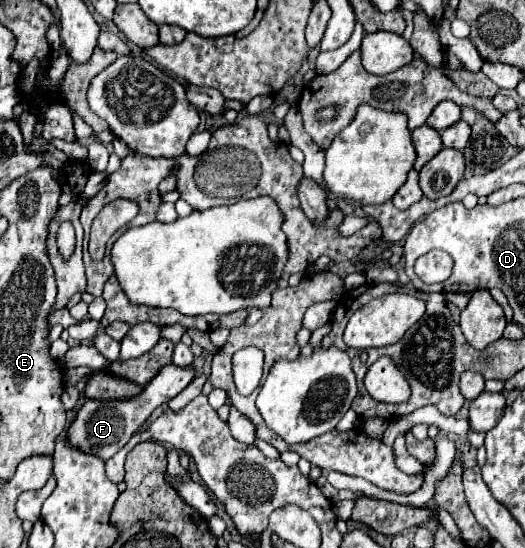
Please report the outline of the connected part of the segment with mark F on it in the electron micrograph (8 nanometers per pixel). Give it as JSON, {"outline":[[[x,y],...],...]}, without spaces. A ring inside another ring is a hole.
{"outline":[[[164,365],[156,377],[152,377],[140,395],[130,397],[126,401],[94,401],[94,399],[86,399],[84,405],[80,407],[80,411],[76,413],[74,421],[70,423],[70,427],[66,429],[66,441],[80,449],[82,453],[92,453],[96,457],[100,457],[102,461],[108,461],[114,453],[118,453],[128,441],[130,437],[144,425],[144,421],[150,417],[150,413],[160,407],[162,403],[170,401],[172,397],[176,397],[190,381],[194,379],[194,371],[190,367],[176,367],[176,365]]]}

